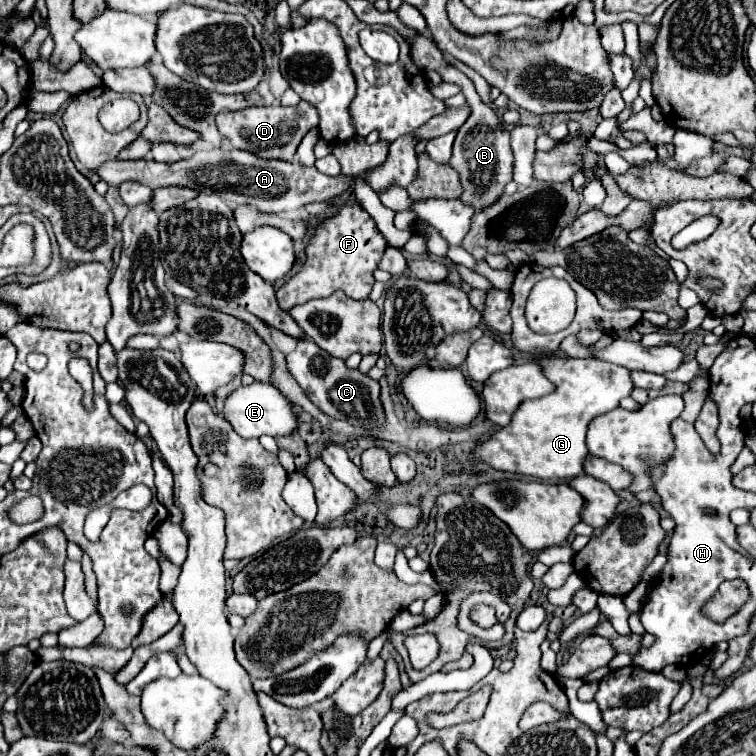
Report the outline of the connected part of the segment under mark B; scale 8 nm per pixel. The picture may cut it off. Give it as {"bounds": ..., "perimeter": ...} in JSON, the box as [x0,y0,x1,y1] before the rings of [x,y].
{"bounds":[412,35,514,211],"perimeter":[[[416,35],[412,39],[412,57],[416,57],[416,63],[424,71],[438,71],[446,83],[454,83],[454,85],[462,87],[462,93],[466,95],[468,105],[470,105],[470,117],[466,119],[466,123],[460,127],[460,131],[456,135],[450,167],[456,169],[458,175],[460,175],[460,183],[464,187],[464,191],[460,195],[462,203],[472,205],[478,211],[494,205],[498,201],[498,197],[504,193],[506,183],[512,181],[514,155],[512,155],[512,149],[510,149],[510,131],[504,129],[496,111],[480,99],[472,81],[462,71],[458,71],[456,67],[448,67],[442,61],[444,57],[442,57],[442,53],[440,53],[440,49],[432,40],[432,37]]]}

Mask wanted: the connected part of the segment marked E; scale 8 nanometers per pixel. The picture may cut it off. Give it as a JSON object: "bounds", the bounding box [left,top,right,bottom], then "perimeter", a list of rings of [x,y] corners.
{"bounds":[224,381,300,439],"perimeter":[[[258,381],[248,387],[240,387],[232,395],[228,395],[224,403],[224,417],[228,423],[232,423],[236,433],[240,433],[246,439],[260,435],[270,435],[270,437],[292,435],[294,431],[298,431],[300,425],[298,415],[292,411],[292,403],[274,385]]]}

